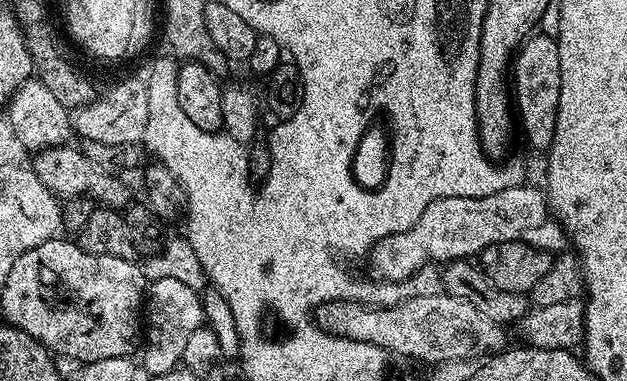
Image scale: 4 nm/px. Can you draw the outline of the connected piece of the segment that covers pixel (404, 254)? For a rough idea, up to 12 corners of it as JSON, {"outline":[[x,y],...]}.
{"outline":[[522,183],[430,202],[372,249],[381,281],[522,242],[563,253],[547,195]]}

